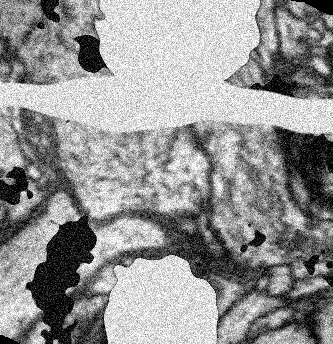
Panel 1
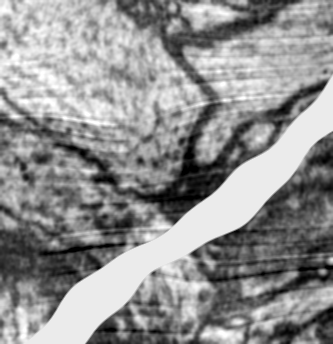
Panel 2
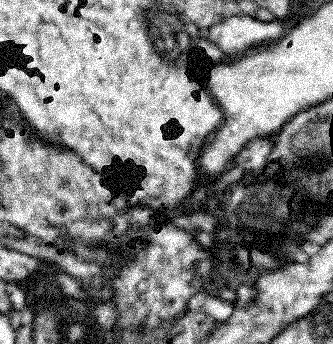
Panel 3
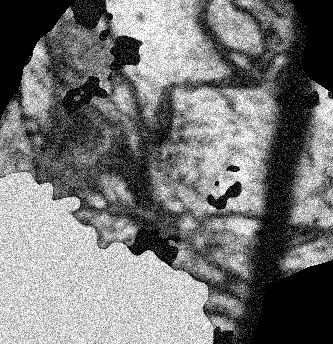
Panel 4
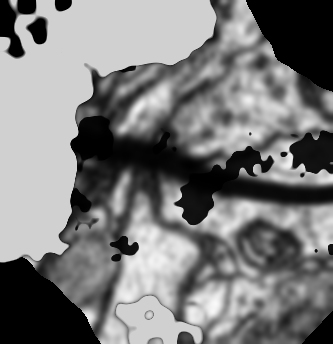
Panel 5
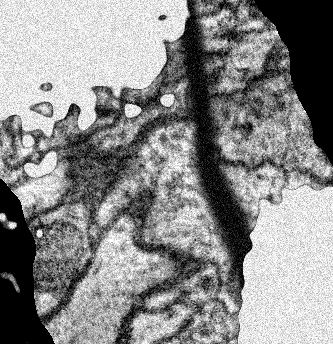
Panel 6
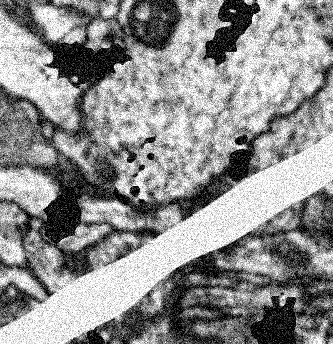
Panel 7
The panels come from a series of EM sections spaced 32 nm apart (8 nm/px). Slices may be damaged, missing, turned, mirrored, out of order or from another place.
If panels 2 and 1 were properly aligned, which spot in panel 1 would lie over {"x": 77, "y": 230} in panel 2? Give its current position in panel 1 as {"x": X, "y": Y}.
{"x": 267, "y": 156}

